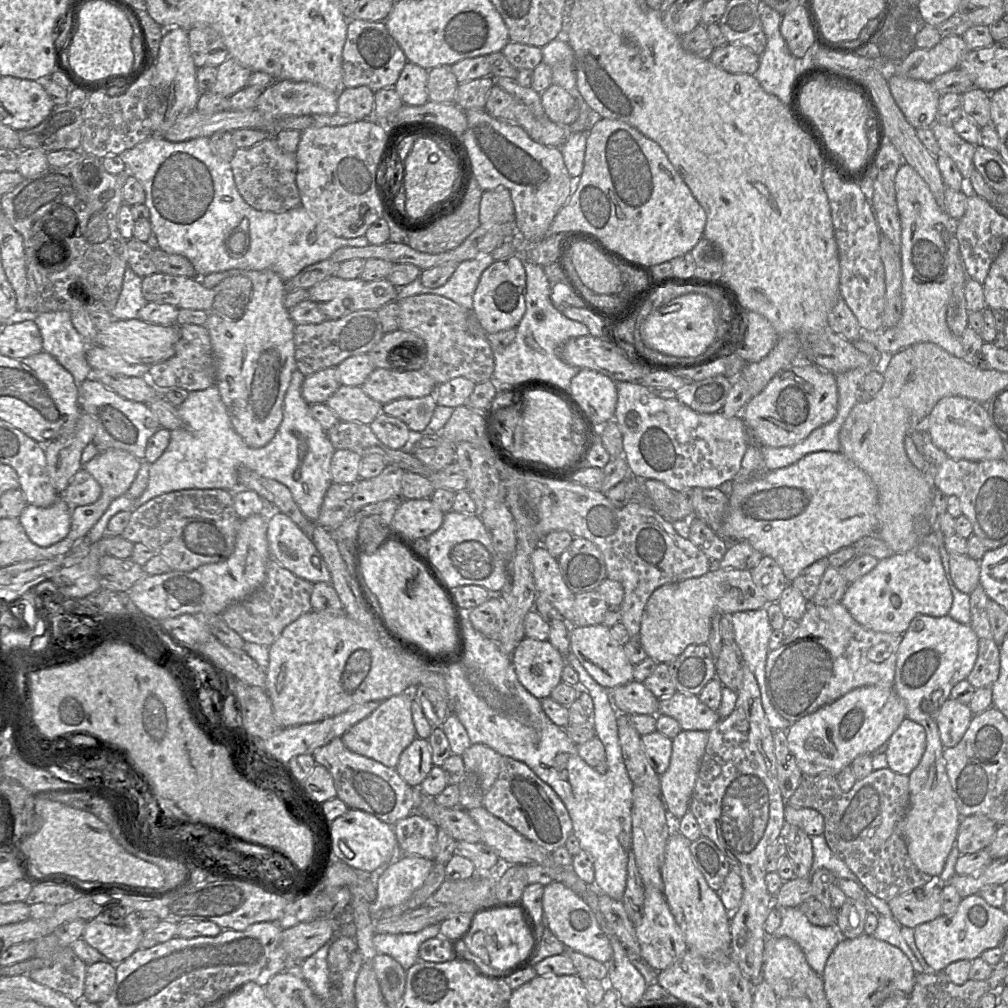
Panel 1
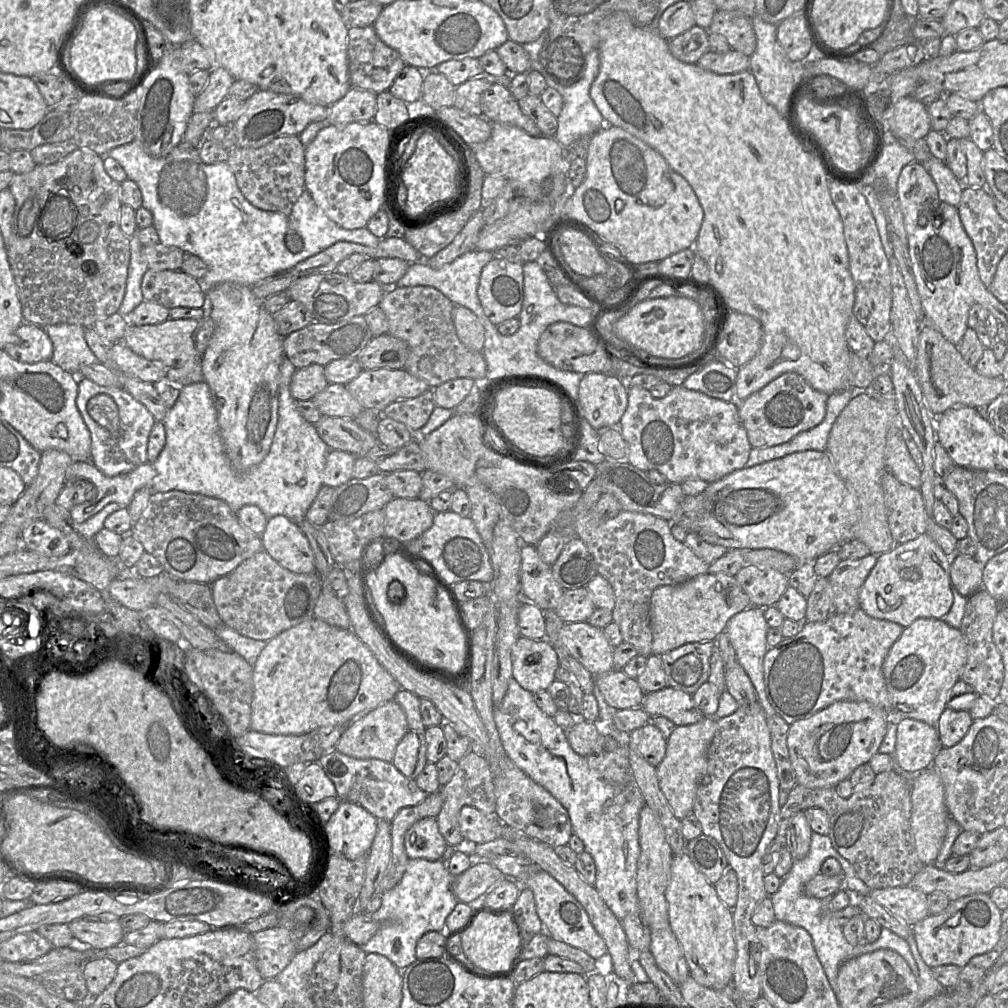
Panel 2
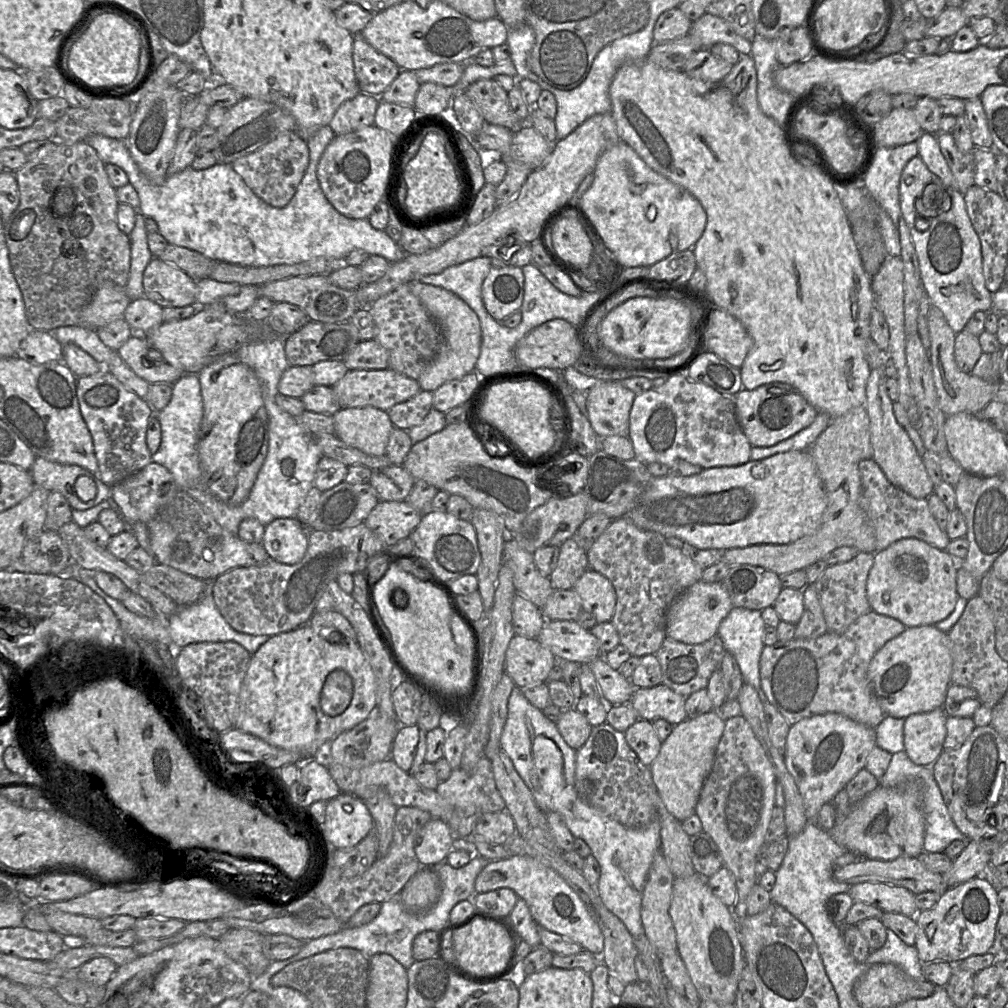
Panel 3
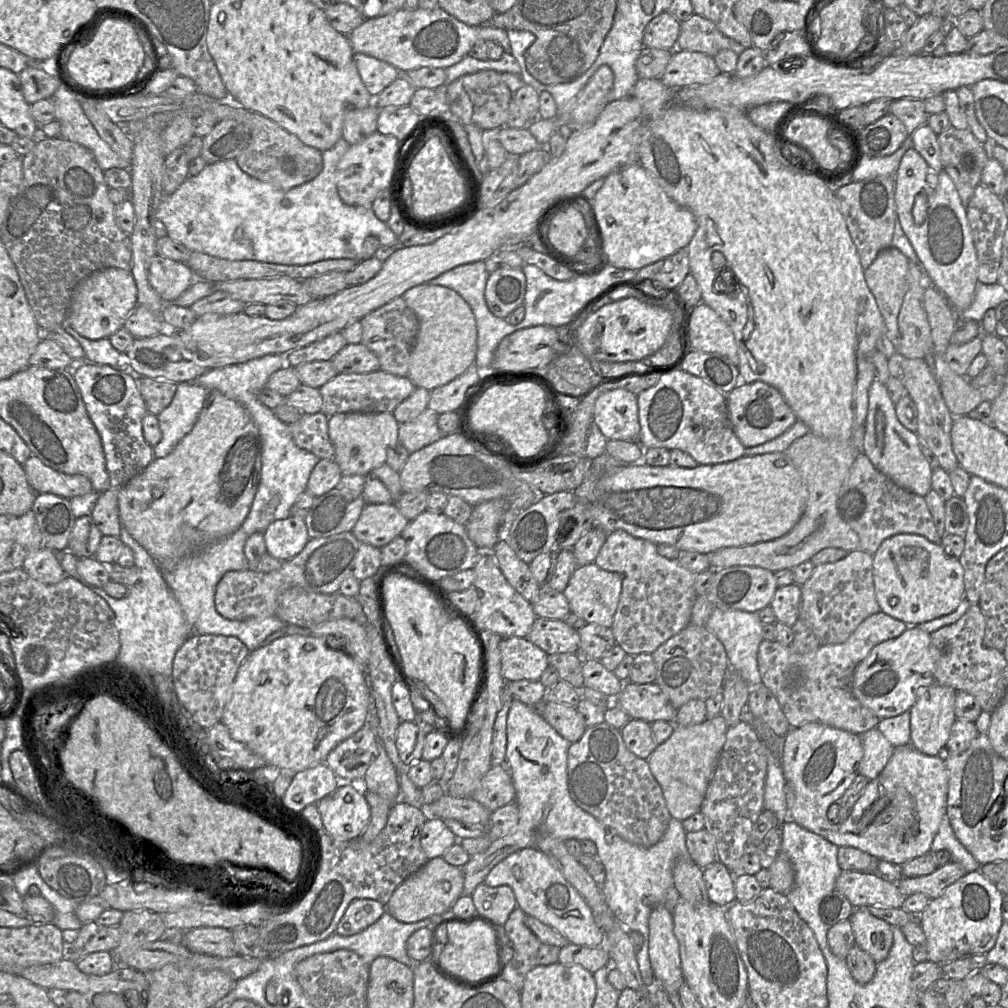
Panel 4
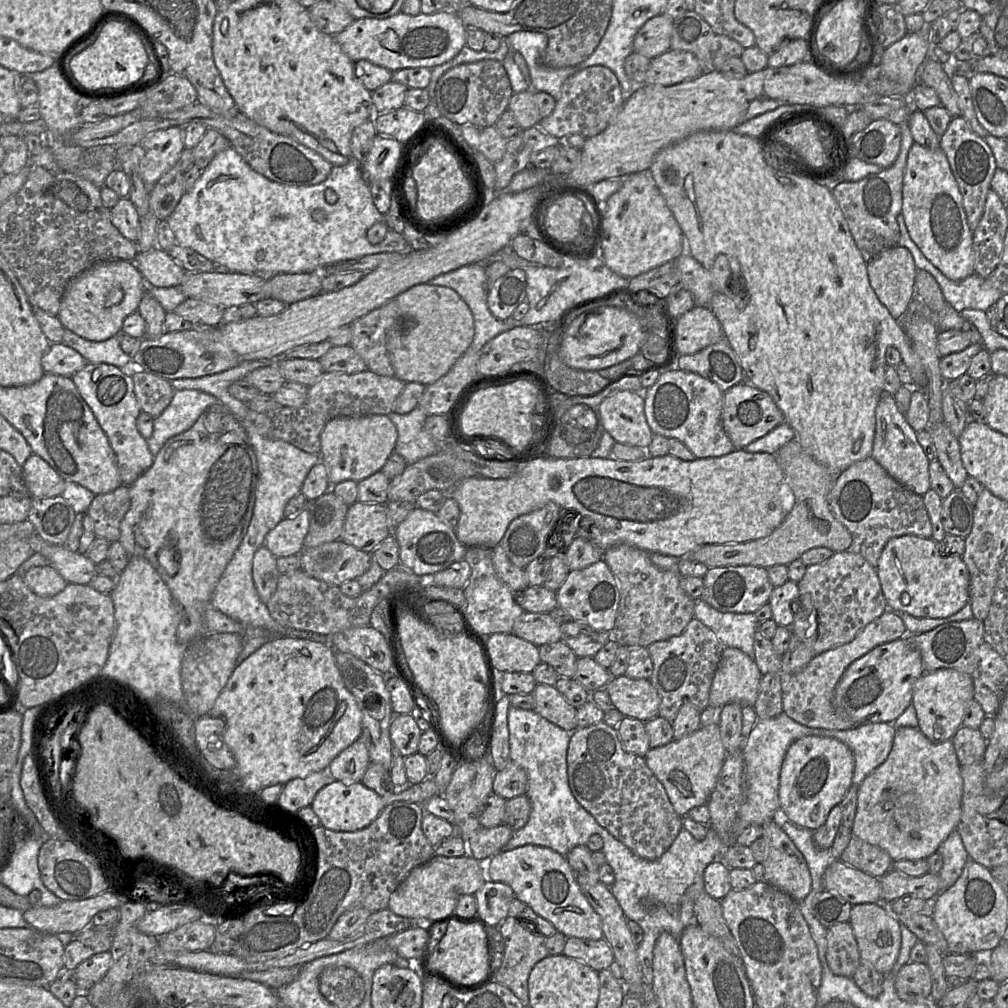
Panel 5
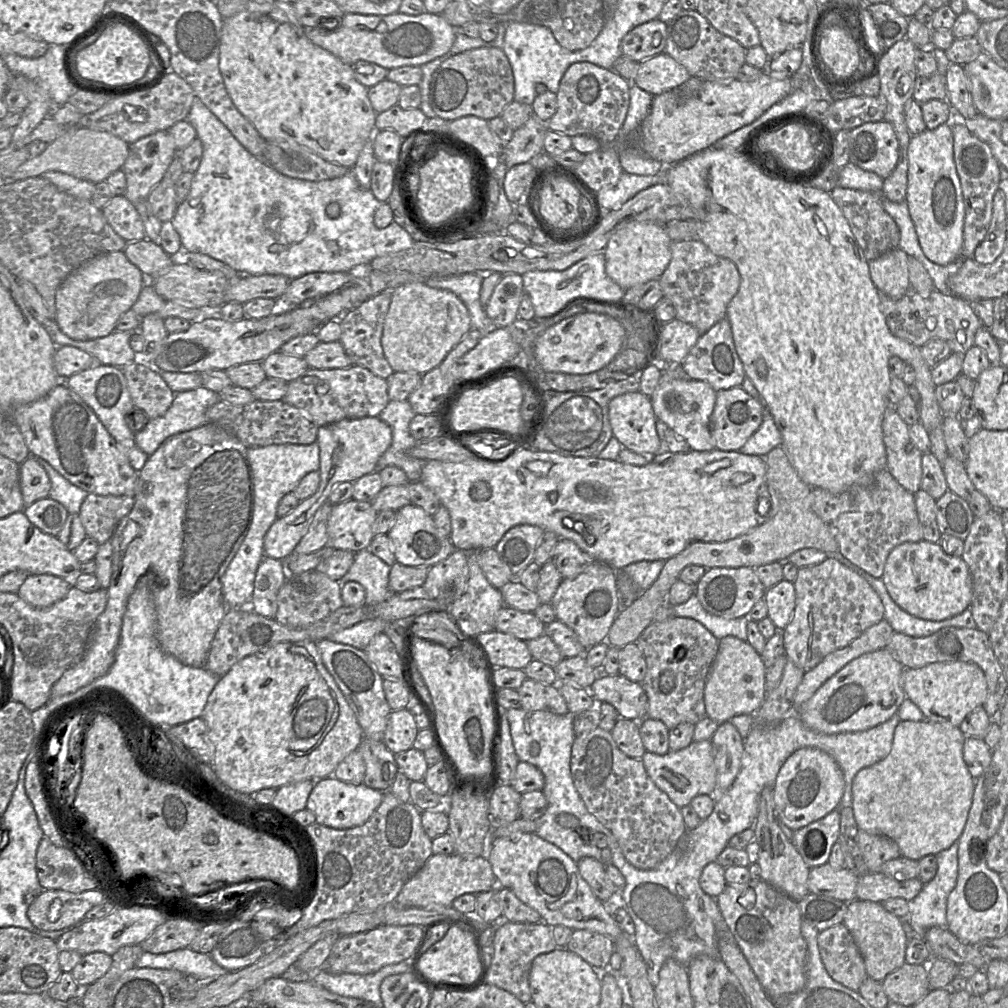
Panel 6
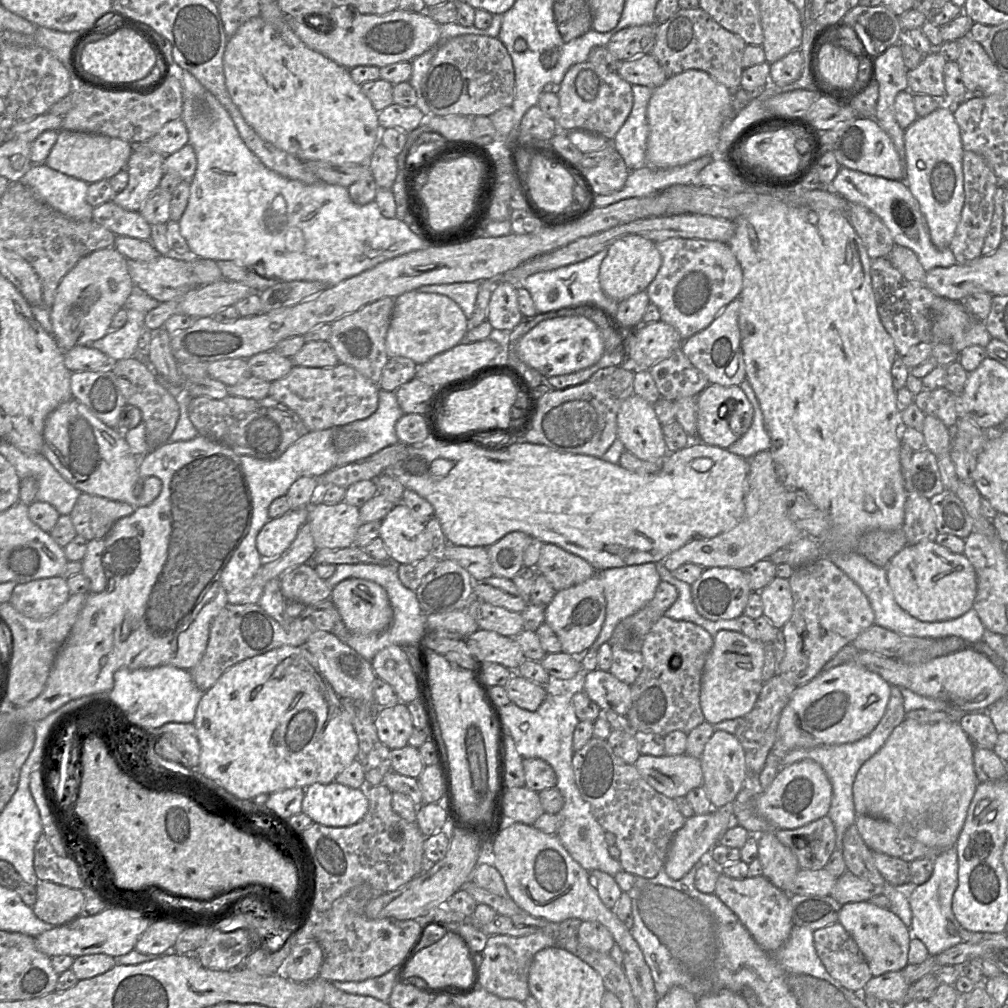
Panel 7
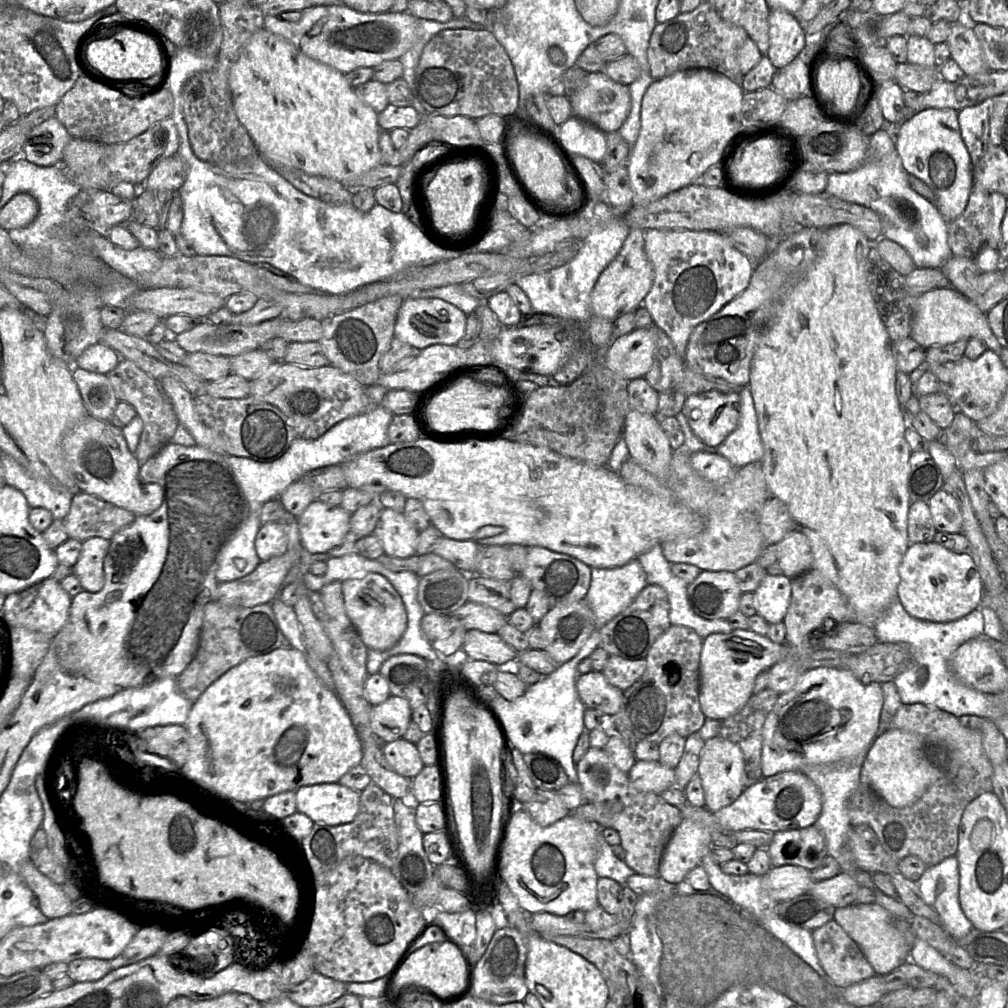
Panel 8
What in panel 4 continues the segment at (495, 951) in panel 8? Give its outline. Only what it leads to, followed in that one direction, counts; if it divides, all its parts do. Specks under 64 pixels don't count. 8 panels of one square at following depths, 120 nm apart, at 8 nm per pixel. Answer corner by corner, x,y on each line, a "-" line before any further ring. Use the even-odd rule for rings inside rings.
515,907
503,926
500,925
503,938
508,938
513,948
513,956
507,960
501,979
507,981
520,992
527,973
536,966
536,956
542,944
538,937
526,926
526,914

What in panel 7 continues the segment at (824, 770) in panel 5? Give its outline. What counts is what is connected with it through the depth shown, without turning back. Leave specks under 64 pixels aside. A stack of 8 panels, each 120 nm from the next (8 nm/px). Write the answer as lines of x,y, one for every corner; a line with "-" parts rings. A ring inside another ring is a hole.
804,759
782,768
770,786
755,798
755,808
779,829
795,829
827,816
832,800
832,785
822,767

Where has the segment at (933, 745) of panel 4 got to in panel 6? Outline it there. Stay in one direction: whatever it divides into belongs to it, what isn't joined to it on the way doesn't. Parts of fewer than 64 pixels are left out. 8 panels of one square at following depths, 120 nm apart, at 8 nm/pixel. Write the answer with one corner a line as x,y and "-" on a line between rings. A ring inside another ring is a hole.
935,662
916,669
905,668
902,685
906,696
922,711
924,719
957,727
968,714
983,706
987,697
985,674
971,662

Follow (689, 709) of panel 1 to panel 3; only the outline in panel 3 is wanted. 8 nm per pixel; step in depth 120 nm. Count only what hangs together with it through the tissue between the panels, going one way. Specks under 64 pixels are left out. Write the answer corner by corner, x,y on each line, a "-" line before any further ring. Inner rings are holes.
659,684
651,688
636,688
629,704
639,719
651,722
664,719
675,726
688,718
685,701
684,696

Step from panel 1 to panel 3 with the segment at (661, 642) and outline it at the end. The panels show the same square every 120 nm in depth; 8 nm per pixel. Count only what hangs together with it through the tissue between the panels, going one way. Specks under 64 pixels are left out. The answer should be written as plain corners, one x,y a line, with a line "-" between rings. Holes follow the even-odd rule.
699,580
682,592
666,612
666,637
686,644
700,644
718,634
721,621
733,608
722,582

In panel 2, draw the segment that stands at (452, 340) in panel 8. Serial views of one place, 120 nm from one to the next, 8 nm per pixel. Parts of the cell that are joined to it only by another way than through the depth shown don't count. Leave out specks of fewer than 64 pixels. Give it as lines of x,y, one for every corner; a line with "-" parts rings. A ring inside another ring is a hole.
454,305
452,320
459,340
469,349
482,352
485,330
478,317
470,309

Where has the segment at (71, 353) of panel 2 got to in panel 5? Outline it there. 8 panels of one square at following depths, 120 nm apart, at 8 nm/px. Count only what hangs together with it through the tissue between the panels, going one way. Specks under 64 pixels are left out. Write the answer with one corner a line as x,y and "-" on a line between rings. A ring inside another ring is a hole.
65,329
62,343
76,350
91,364
111,364
123,368
131,360
131,356
122,350
118,336
95,342

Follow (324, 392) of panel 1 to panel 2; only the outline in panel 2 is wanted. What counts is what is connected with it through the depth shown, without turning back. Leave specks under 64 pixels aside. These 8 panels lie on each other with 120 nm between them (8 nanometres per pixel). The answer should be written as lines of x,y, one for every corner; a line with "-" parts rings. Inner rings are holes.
311,364
296,369
290,382
290,393
295,400
310,400
328,386
324,366

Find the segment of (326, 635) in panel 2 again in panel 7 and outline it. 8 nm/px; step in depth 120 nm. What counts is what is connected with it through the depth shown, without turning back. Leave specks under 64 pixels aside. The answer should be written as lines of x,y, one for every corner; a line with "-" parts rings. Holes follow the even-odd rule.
281,646
260,655
247,658
228,668
216,683
204,692
198,703
193,724
200,743
199,773
214,780
240,799
253,799
261,793
271,794
294,787
306,788
313,783
327,784
348,767
358,753
358,739
350,722
350,715
340,702
329,682
319,671
316,659
304,646

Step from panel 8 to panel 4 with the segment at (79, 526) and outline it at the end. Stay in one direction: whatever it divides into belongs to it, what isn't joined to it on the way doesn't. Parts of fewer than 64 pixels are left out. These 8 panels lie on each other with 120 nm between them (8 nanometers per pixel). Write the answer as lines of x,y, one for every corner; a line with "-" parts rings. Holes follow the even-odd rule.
109,488
99,493
96,505
90,515
103,536
120,536
118,492
119,488

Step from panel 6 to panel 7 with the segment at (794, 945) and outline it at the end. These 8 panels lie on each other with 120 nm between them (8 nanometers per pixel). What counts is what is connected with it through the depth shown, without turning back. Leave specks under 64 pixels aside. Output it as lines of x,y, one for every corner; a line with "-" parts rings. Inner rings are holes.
719,874
714,891
716,895
737,916
757,944
767,952
774,952
788,940
794,926
790,895
775,887
764,876
732,879

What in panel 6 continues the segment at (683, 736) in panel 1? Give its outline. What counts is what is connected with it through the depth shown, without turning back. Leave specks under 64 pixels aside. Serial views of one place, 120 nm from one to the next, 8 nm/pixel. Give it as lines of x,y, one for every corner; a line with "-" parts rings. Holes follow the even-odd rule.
710,740
693,741
681,750
669,751
663,755
646,751
641,761
649,778
679,808
689,805
698,795
713,795
716,786
716,766

